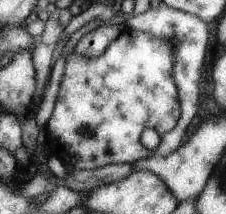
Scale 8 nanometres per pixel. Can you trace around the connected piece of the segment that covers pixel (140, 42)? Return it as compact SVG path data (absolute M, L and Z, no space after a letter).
M124 30L97 58L85 58L73 51L66 59L65 73L53 112L45 126L46 144L51 155L67 163L71 169L97 170L108 164L134 164L155 156L141 143L145 128L153 128L160 137L171 132L180 117L180 100L173 78L175 58L169 42L153 38L141 30Z

